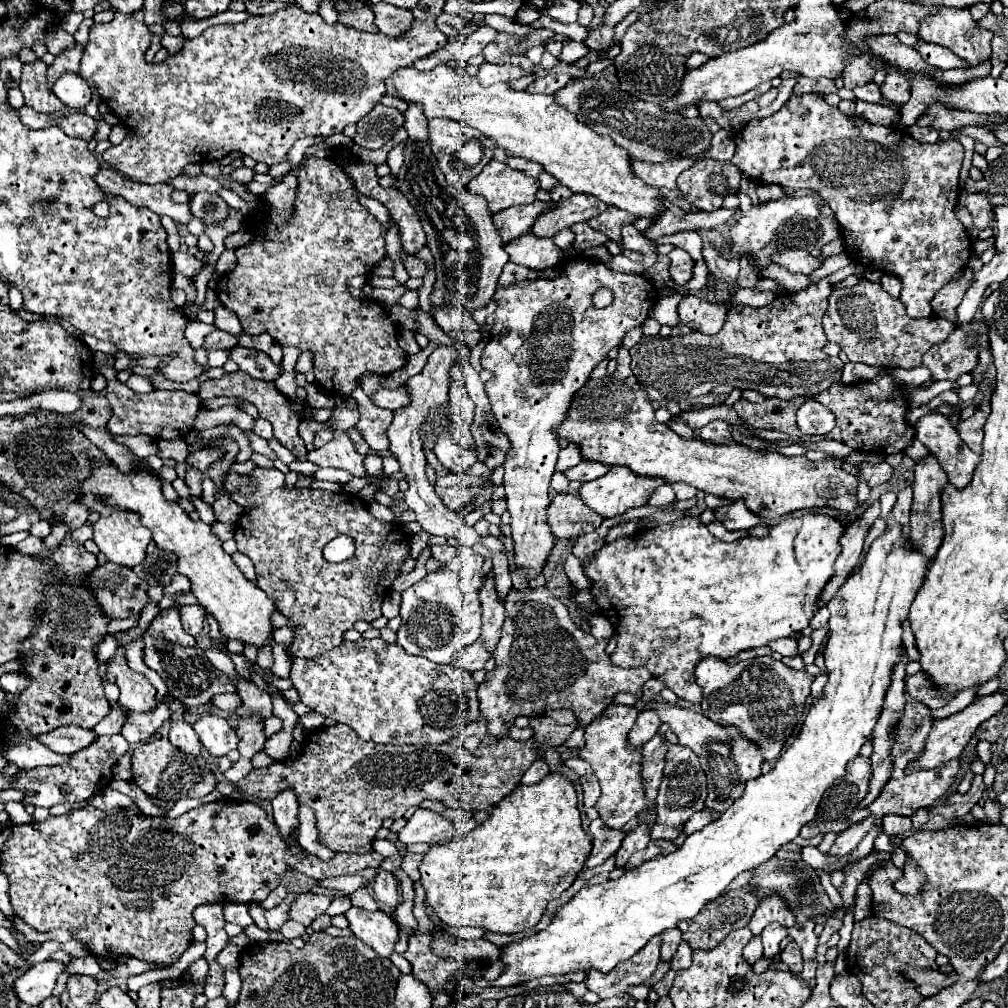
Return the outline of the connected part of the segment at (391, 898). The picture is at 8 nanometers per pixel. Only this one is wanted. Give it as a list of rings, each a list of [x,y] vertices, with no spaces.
[[[376,868],[376,878],[374,878],[374,898],[390,908],[398,906],[398,892],[396,892],[398,880],[394,878],[392,872],[384,868]]]

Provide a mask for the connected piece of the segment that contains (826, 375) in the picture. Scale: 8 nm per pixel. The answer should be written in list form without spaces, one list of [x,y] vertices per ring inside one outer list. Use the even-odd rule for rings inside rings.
[[[824,278],[824,280],[820,280],[818,284],[808,286],[808,288],[802,290],[802,292],[796,292],[796,294],[780,294],[780,296],[776,296],[776,300],[774,300],[772,304],[768,304],[768,306],[764,306],[764,308],[752,308],[752,306],[742,306],[742,304],[740,304],[740,306],[736,306],[736,308],[732,308],[732,310],[728,312],[728,318],[726,318],[722,330],[720,330],[718,334],[714,334],[714,336],[708,336],[708,334],[702,334],[702,332],[688,332],[688,334],[684,334],[684,336],[668,336],[668,338],[662,338],[662,336],[642,336],[642,340],[640,340],[636,346],[630,348],[632,372],[634,372],[634,376],[638,378],[640,386],[648,392],[648,398],[650,398],[650,400],[658,400],[658,402],[668,402],[668,400],[680,402],[680,400],[688,400],[690,396],[692,396],[692,398],[698,398],[698,396],[708,394],[708,392],[710,392],[714,386],[718,386],[718,384],[728,384],[728,386],[732,386],[732,388],[742,388],[742,390],[756,390],[756,392],[760,392],[760,394],[764,394],[764,396],[768,396],[768,398],[782,398],[782,400],[790,400],[790,398],[794,398],[794,396],[804,396],[804,398],[816,396],[816,394],[828,390],[836,380],[840,380],[840,368],[844,368],[844,364],[842,364],[840,358],[832,358],[832,356],[828,356],[828,354],[822,352],[822,348],[828,344],[828,340],[826,340],[826,336],[824,336],[824,330],[822,330],[822,316],[824,316],[824,308],[828,308],[828,296],[830,296],[830,292],[832,292],[832,284]]]

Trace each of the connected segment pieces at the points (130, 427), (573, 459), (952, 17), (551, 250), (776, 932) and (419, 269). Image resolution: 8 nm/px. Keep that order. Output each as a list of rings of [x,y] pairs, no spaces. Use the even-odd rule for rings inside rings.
[[[102,366],[100,372],[106,378],[106,398],[112,406],[112,418],[108,422],[112,434],[146,434],[154,440],[172,440],[186,438],[186,434],[194,428],[194,418],[200,410],[200,398],[196,394],[182,390],[154,390],[148,394],[136,394],[126,384],[118,382],[112,368]]]
[[[570,444],[566,448],[560,450],[558,454],[558,464],[556,464],[556,472],[564,472],[572,466],[576,466],[580,462],[580,452],[576,452],[576,448],[572,448]]]
[[[940,6],[940,12],[932,18],[924,18],[920,24],[920,32],[918,36],[922,40],[928,40],[932,44],[940,44],[944,48],[950,48],[958,58],[962,58],[966,62],[968,68],[978,66],[986,60],[992,58],[992,48],[990,48],[990,40],[992,40],[992,32],[984,30],[978,26],[978,22],[972,20],[970,12],[964,8],[948,8],[948,6]]]
[[[530,234],[512,240],[504,250],[510,254],[510,262],[534,270],[546,270],[558,266],[564,260],[564,252],[552,240]]]
[[[770,924],[768,928],[764,928],[762,932],[762,946],[764,946],[764,958],[776,958],[780,954],[780,942],[788,936],[788,932],[784,928],[780,928],[780,924]]]
[[[408,256],[404,260],[404,268],[406,268],[406,272],[410,276],[416,276],[416,278],[420,278],[420,276],[426,274],[426,262],[422,262],[418,256]]]

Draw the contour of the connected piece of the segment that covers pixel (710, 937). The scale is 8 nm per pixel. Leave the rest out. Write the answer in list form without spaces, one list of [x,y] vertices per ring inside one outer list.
[[[740,888],[740,890],[734,890],[734,892],[718,898],[716,902],[708,904],[708,906],[700,912],[700,916],[696,916],[696,918],[692,918],[692,920],[682,920],[682,922],[678,924],[678,930],[682,932],[682,940],[688,942],[692,950],[712,950],[712,948],[716,948],[716,944],[720,944],[732,930],[738,930],[738,928],[746,926],[746,924],[750,922],[750,918],[752,918],[752,914],[754,914],[754,910],[756,910],[758,904],[760,904],[758,898],[756,898],[750,890]]]

